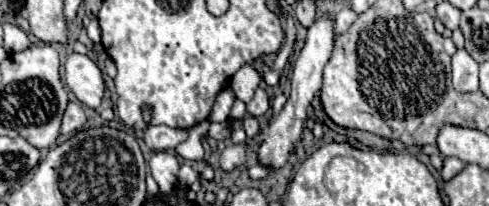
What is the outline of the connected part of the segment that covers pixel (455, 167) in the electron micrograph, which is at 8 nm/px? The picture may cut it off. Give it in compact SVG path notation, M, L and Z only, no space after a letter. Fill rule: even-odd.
M445 158L445 160L443 160L441 176L443 176L443 180L451 180L451 178L453 178L455 174L459 174L463 168L465 168L465 164L463 164L459 158Z

